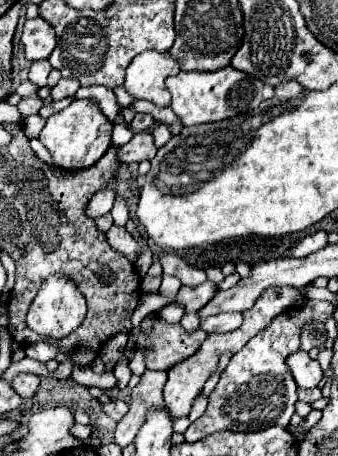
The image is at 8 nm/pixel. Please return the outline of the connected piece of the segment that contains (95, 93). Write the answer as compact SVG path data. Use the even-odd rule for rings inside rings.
M89 86L89 88L79 88L75 98L87 98L87 100L93 100L101 112L111 118L111 122L115 122L117 118L117 112L119 112L119 104L117 104L117 98L113 94L111 88L103 88L103 86Z

